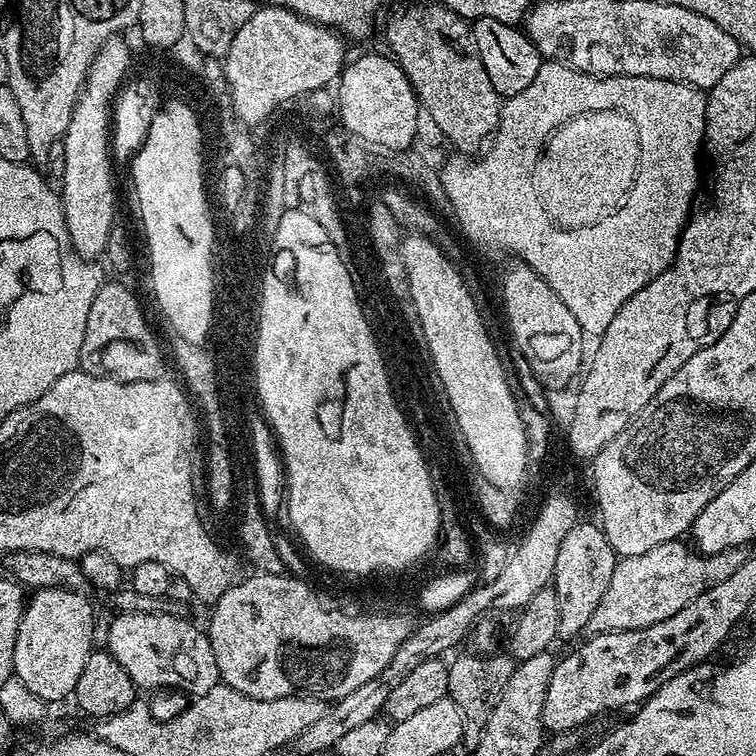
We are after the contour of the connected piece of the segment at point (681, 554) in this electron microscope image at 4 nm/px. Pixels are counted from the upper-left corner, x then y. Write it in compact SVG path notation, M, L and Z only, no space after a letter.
M680 538L667 540L654 546L652 550L646 550L646 554L619 557L614 566L614 574L610 574L610 586L606 586L606 594L602 594L602 602L598 602L588 623L587 631L595 634L654 626L654 622L670 618L670 614L676 614L678 610L682 610L682 606L694 602L694 598L698 598L698 594L706 594L706 590L710 590L710 586L718 586L718 582L730 578L730 574L734 574L734 570L738 570L738 566L742 566L742 562L746 562L746 558L750 554L747 547L741 546L715 552L712 556L705 556L695 547L687 548L683 544L684 542Z

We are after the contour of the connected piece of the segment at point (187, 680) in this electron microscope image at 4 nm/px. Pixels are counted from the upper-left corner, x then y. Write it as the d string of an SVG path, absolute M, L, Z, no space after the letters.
M124 613L113 615L112 625L108 628L108 651L122 664L122 670L130 674L137 689L144 688L181 688L195 698L206 694L211 688L221 683L218 662L214 662L214 650L210 646L207 635L200 632L181 616L168 616L166 613Z

